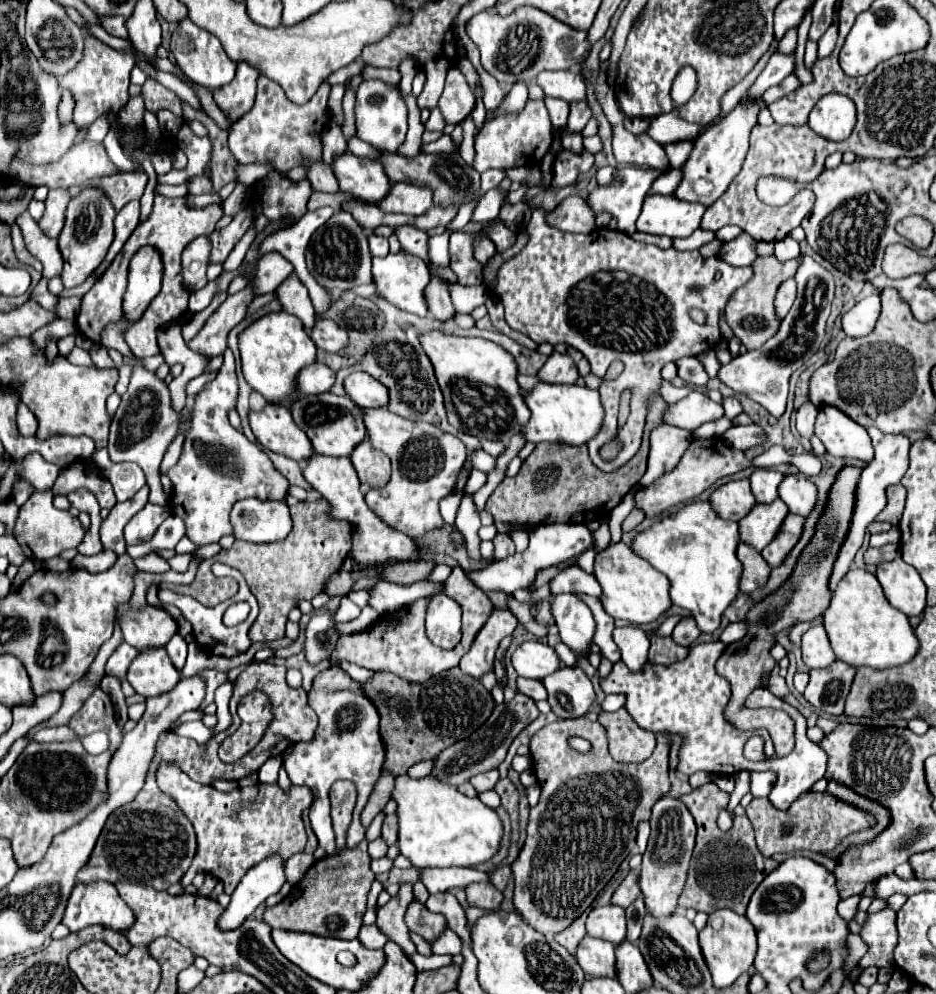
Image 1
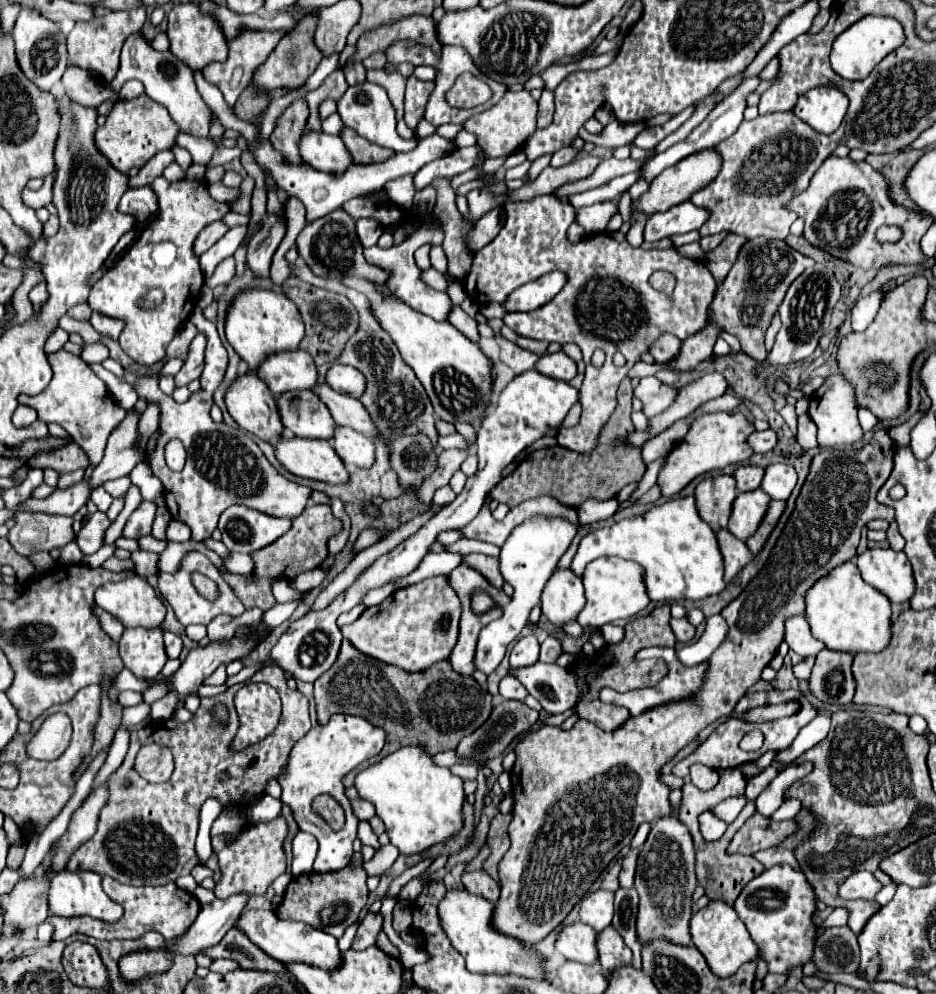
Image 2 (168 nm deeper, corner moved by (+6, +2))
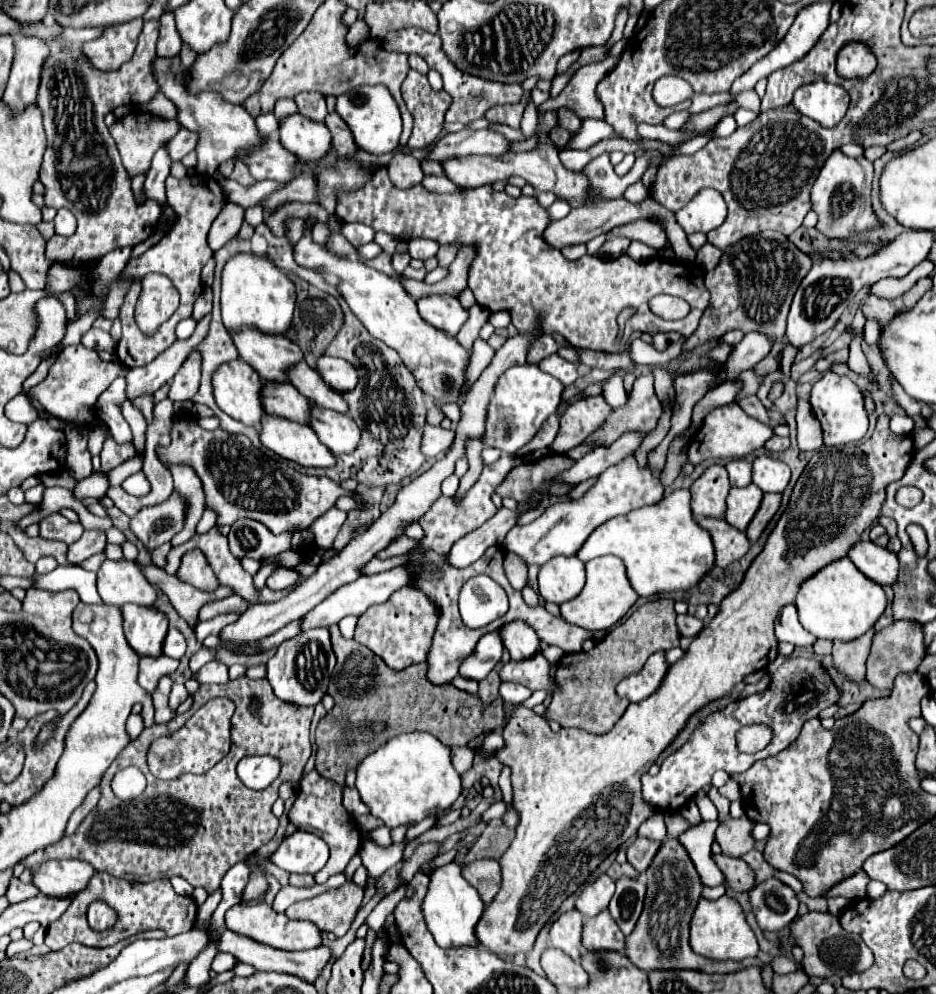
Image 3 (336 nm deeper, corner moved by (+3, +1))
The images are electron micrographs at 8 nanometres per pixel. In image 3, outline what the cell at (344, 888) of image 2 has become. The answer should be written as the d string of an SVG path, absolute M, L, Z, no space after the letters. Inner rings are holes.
M346 882L340 888L332 888L310 900L292 904L286 914L290 918L298 916L296 920L308 920L312 924L318 924L320 930L334 932L336 938L342 938L350 928L362 904L362 898L364 890L354 882Z

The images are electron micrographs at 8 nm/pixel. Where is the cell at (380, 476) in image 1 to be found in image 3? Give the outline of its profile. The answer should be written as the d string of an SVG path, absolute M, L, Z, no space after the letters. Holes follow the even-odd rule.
M314 406L310 410L308 426L314 430L318 440L332 450L334 456L352 452L360 440L354 420L350 420L348 414L340 414L336 410Z

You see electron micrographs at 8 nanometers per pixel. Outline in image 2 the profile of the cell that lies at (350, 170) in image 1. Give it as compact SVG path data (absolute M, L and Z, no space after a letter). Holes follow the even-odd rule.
M311 131L309 135L301 137L299 149L305 163L317 171L341 175L353 165L351 153L343 145L341 137L335 137L335 135Z

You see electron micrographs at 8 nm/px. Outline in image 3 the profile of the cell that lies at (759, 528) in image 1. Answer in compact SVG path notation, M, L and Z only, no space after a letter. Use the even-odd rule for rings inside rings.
M748 484L744 488L732 488L726 500L728 508L724 518L730 522L730 526L744 530L754 518L760 506L760 500L762 500L762 490L756 484Z

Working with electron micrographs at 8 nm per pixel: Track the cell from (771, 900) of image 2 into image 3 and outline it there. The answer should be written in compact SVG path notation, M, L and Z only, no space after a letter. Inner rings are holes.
M768 878L750 890L752 912L762 930L782 930L798 916L798 898L792 888Z

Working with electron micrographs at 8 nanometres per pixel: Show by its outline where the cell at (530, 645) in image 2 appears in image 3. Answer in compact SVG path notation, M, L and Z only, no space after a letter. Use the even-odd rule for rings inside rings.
M522 620L504 624L500 628L500 638L502 638L504 648L510 652L512 660L530 658L536 652L540 652L540 640L538 640L534 628L530 628Z

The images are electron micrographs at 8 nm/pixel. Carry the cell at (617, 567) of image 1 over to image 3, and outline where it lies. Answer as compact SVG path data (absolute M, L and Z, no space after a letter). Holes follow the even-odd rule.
M600 556L586 562L586 586L576 598L560 604L560 616L568 624L576 624L586 630L608 630L630 610L636 600L638 594L630 590L622 560L618 560L616 556Z

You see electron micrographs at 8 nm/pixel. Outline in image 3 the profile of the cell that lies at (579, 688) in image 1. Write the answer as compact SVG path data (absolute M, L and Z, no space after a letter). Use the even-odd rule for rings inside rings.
M538 652L532 658L526 660L510 660L500 670L502 682L516 682L530 690L548 690L550 694L556 688L556 682L550 680L550 664L548 660Z

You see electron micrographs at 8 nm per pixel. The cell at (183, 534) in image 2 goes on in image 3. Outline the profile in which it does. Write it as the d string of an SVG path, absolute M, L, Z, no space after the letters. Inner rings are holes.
M206 508L206 512L204 512L202 520L198 522L198 528L196 528L196 532L208 532L208 530L210 530L210 528L216 524L216 520L218 520L218 514L216 514L214 510Z

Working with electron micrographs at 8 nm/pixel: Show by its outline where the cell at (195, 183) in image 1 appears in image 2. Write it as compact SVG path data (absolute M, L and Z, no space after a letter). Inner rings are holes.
M213 183L213 185L209 185L209 195L211 197L215 197L217 201L231 201L231 199L235 199L237 197L237 189L229 189L229 187L225 187L223 183Z

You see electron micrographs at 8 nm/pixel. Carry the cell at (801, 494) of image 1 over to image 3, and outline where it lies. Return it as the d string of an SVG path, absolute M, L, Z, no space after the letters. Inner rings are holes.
M762 454L752 462L752 482L762 492L784 492L788 480L790 468L782 460Z

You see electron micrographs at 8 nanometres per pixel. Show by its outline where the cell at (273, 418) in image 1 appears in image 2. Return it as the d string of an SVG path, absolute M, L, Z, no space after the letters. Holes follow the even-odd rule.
M245 373L241 375L227 391L225 395L225 403L227 403L227 409L231 413L231 417L237 421L237 425L241 425L245 431L257 435L259 439L271 443L271 441L277 441L283 437L285 433L285 427L281 423L281 417L279 417L279 409L277 409L277 403L275 403L275 397L273 393L269 391L269 387L257 377L257 375L251 375L251 373Z

